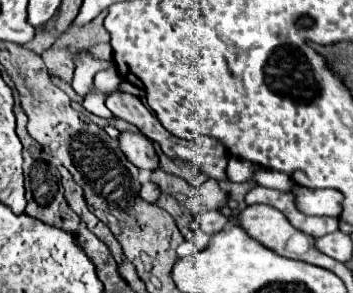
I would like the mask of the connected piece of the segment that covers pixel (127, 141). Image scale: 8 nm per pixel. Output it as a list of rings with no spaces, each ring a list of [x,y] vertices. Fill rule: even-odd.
[[[123,132],[119,136],[119,146],[121,146],[121,152],[127,156],[127,160],[131,160],[131,164],[135,164],[139,170],[157,170],[159,168],[157,152],[147,136]]]

